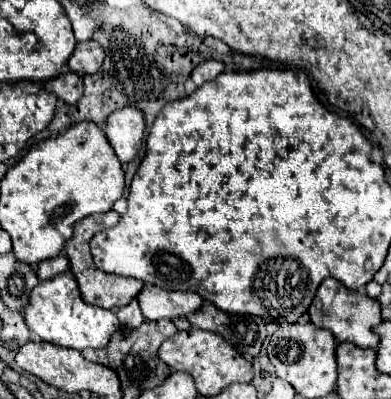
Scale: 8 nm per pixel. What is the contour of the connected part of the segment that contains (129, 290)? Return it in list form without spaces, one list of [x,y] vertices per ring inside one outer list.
[[[109,210],[107,214],[103,214],[103,222],[101,222],[101,216],[87,216],[85,220],[81,220],[81,224],[77,224],[73,236],[65,242],[65,254],[69,258],[69,264],[71,264],[71,272],[81,288],[81,294],[83,294],[83,300],[93,304],[93,306],[99,306],[99,308],[107,308],[107,310],[119,310],[123,306],[127,306],[141,290],[143,290],[143,284],[141,280],[133,280],[133,278],[121,278],[121,276],[109,276],[107,272],[101,272],[95,264],[93,264],[93,258],[91,258],[91,252],[89,252],[89,242],[91,238],[105,226],[105,228],[113,228],[113,224],[119,222],[119,214],[115,210]]]

